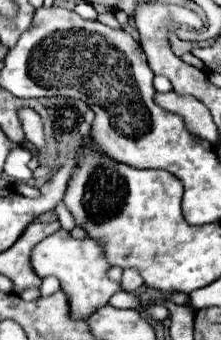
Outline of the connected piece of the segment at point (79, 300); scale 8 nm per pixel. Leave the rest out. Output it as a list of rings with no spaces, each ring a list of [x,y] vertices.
[[[58,229],[56,233],[48,235],[44,241],[40,241],[32,249],[30,263],[32,263],[34,273],[40,279],[56,277],[60,281],[60,287],[68,297],[68,307],[70,307],[72,319],[84,319],[84,317],[88,319],[94,311],[104,307],[114,293],[122,291],[122,287],[108,277],[110,263],[104,255],[104,245],[100,239],[86,237],[80,241],[80,239],[74,239],[70,235],[70,231]]]

